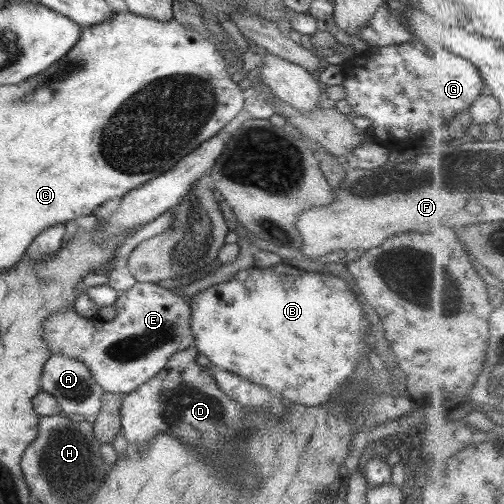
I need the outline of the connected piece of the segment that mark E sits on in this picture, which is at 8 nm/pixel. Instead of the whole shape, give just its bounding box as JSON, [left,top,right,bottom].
[42,282,194,395]

